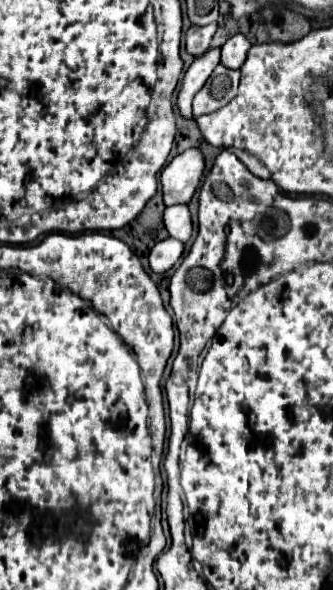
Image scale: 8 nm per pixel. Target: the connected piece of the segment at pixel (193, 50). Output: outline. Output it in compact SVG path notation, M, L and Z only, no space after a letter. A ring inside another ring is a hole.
M210 24L210 26L192 26L188 32L186 32L186 50L188 54L192 56L202 56L208 46L210 46L210 40L216 32L216 24Z

